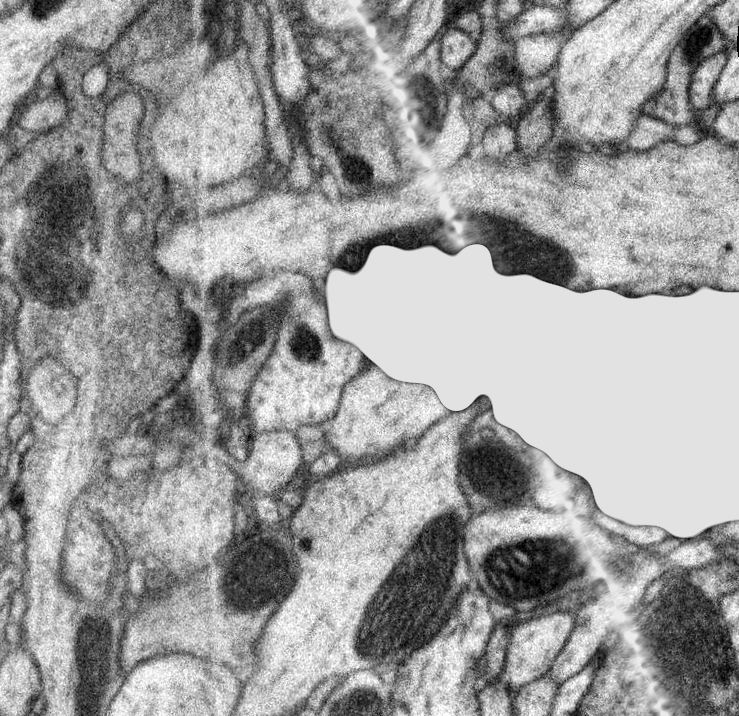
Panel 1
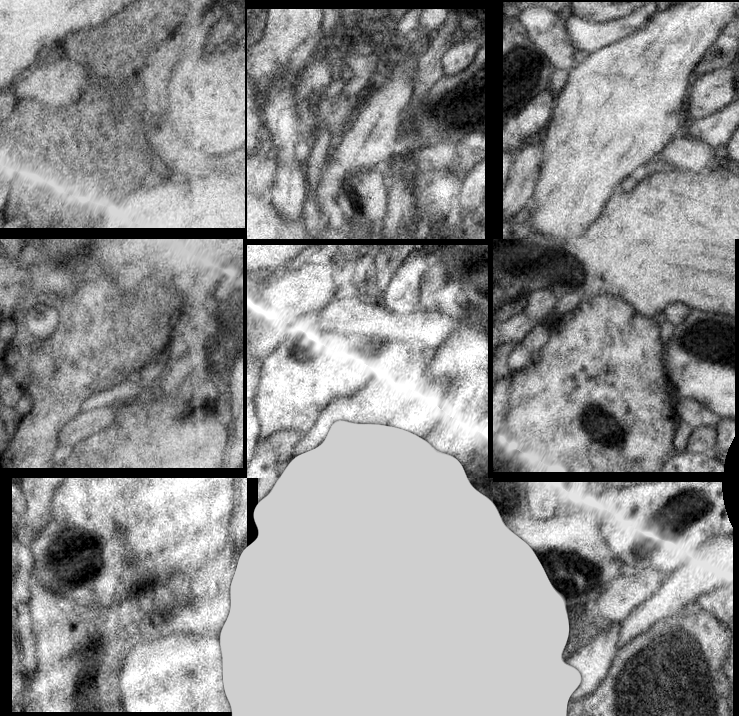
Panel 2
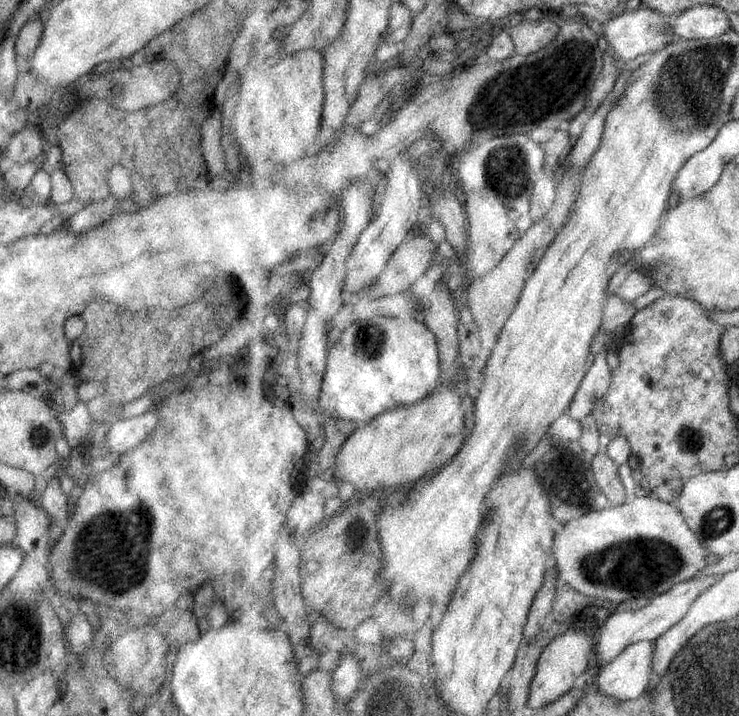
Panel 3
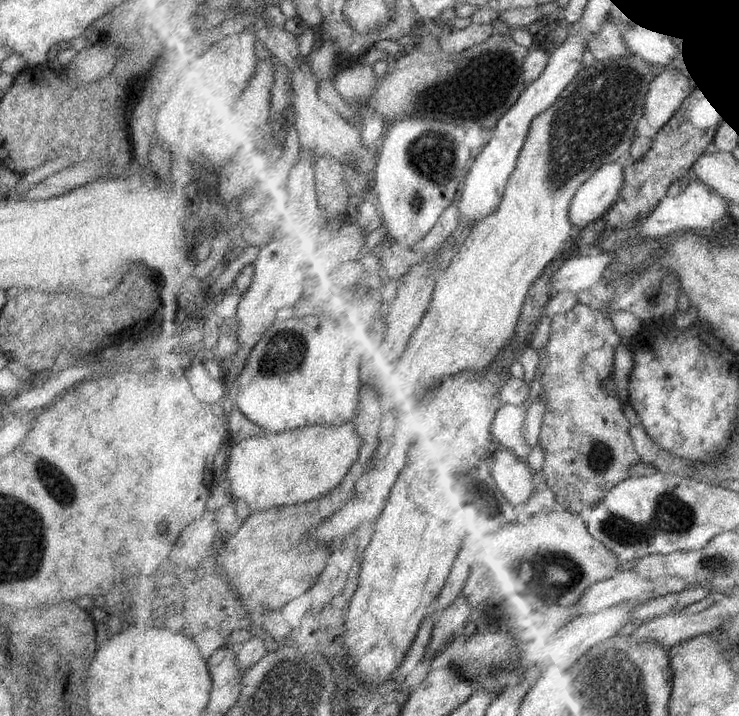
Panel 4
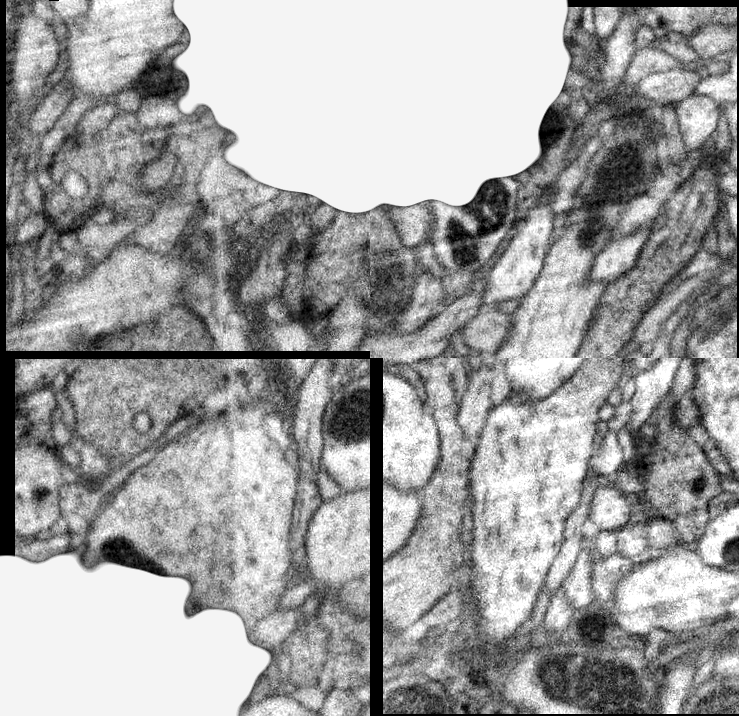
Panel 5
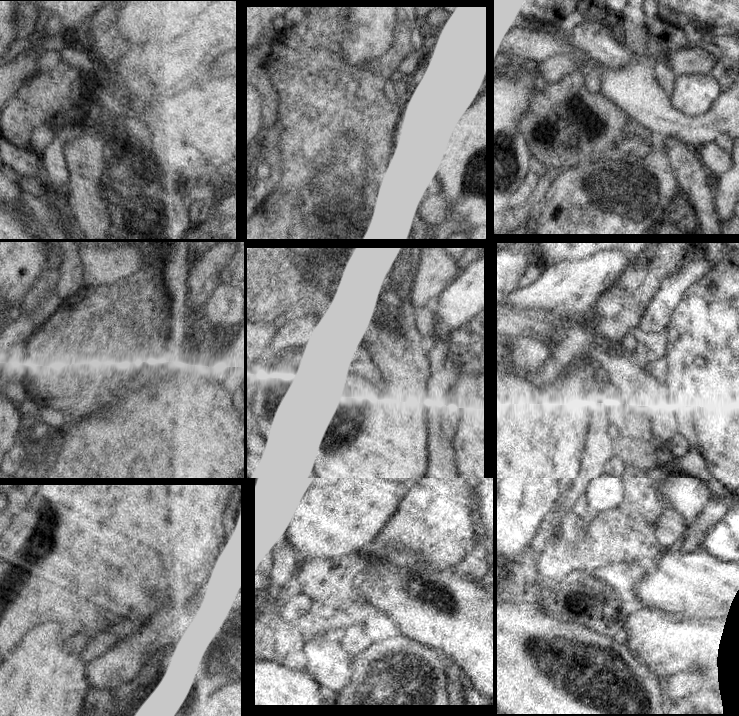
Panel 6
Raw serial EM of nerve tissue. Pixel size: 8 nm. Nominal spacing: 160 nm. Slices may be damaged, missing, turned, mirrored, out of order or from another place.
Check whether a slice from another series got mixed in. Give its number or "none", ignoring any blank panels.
none

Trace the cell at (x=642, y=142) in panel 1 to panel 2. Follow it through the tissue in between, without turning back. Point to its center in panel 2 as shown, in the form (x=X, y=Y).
(x=689, y=155)

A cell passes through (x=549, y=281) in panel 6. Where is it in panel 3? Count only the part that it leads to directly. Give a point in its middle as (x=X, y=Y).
(x=703, y=172)

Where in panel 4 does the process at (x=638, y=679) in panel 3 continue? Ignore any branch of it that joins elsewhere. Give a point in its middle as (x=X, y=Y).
(x=503, y=713)

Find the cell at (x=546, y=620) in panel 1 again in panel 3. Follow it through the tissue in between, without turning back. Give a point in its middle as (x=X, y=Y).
(x=570, y=656)

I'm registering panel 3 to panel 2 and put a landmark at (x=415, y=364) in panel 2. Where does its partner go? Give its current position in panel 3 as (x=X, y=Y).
(x=484, y=350)

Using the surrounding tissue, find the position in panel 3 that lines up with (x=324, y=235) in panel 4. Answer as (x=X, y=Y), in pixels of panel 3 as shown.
(x=418, y=244)

